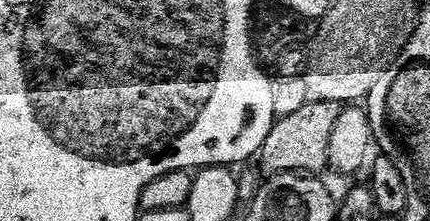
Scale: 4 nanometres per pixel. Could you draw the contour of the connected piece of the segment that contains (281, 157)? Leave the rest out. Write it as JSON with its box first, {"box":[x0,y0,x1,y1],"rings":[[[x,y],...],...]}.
{"box":[257,101,341,176],"rings":[[[308,101],[297,113],[289,113],[284,119],[276,118],[265,145],[259,150],[257,163],[263,166],[264,176],[310,175],[318,176],[319,171],[328,170],[330,138],[333,127],[337,125],[341,107],[337,103],[313,103]]]}

